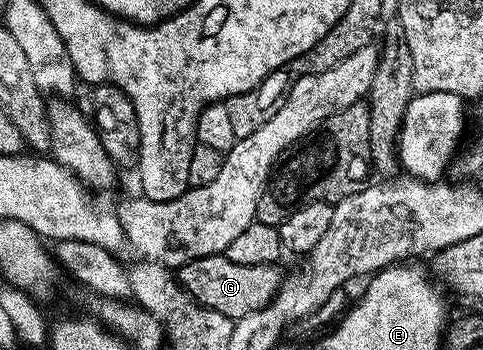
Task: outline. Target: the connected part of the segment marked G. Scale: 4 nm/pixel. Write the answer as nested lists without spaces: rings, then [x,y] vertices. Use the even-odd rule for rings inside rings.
[[[207,255],[182,264],[178,278],[191,299],[204,307],[214,309],[233,321],[262,309],[278,293],[282,282],[281,268],[274,263],[266,265],[234,265],[223,255]]]

